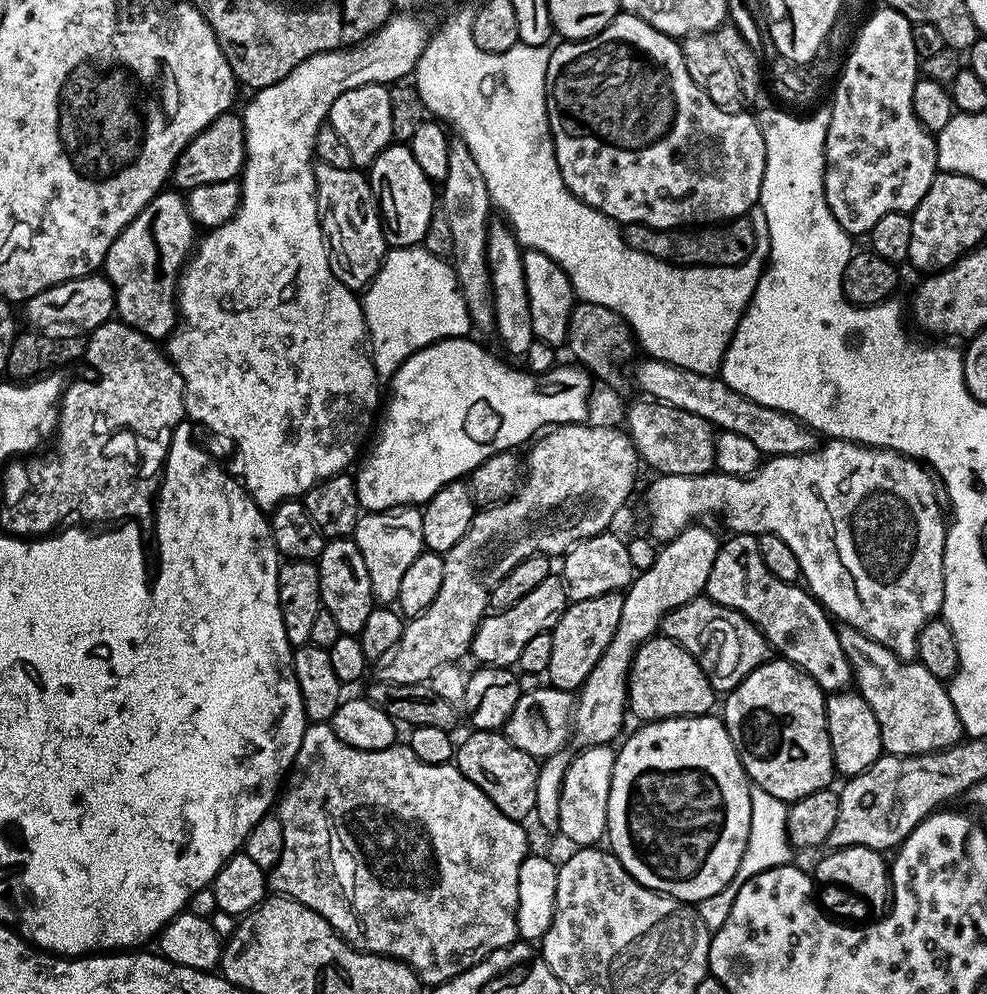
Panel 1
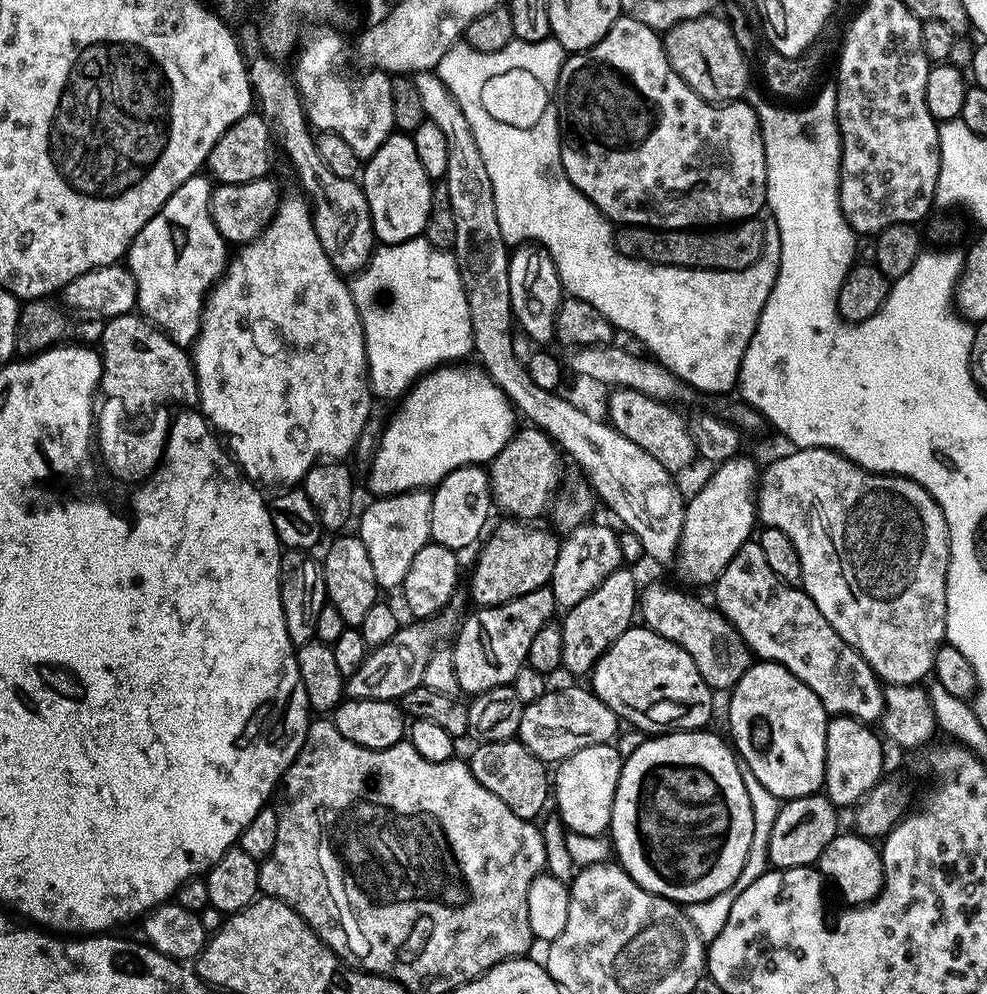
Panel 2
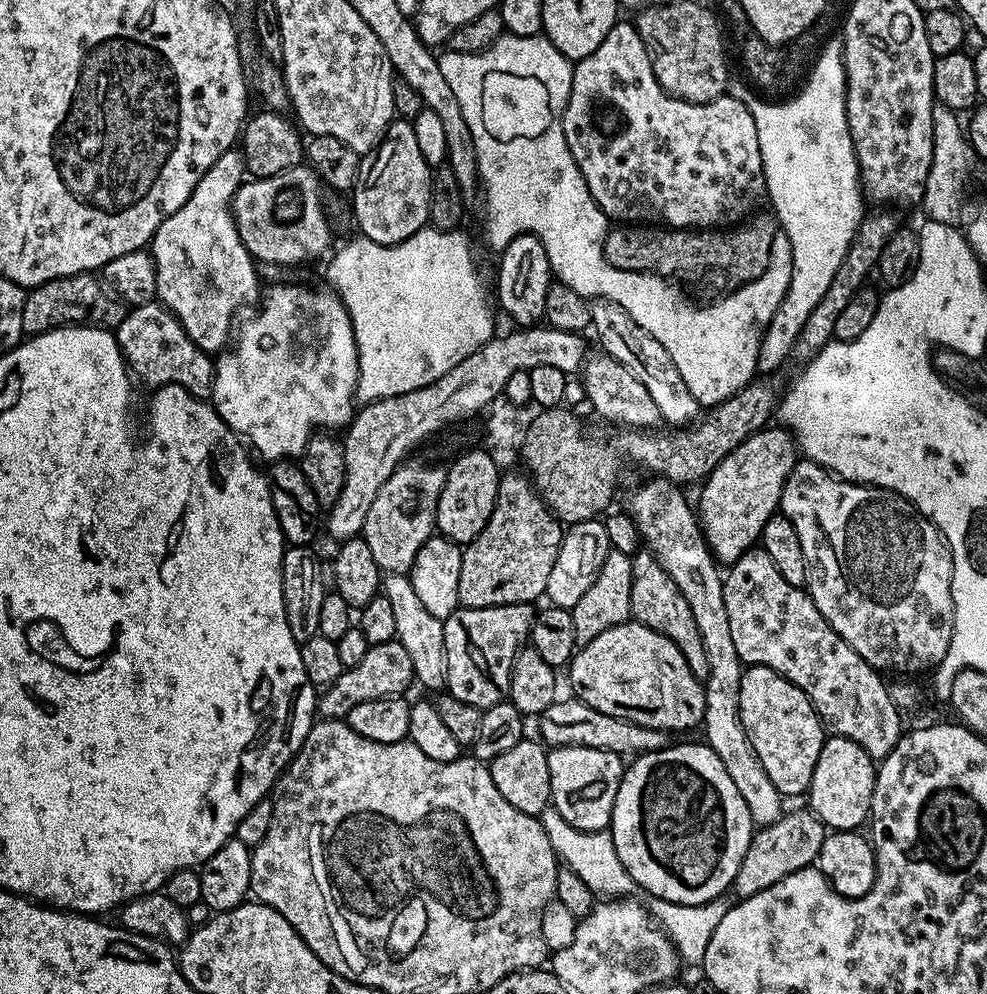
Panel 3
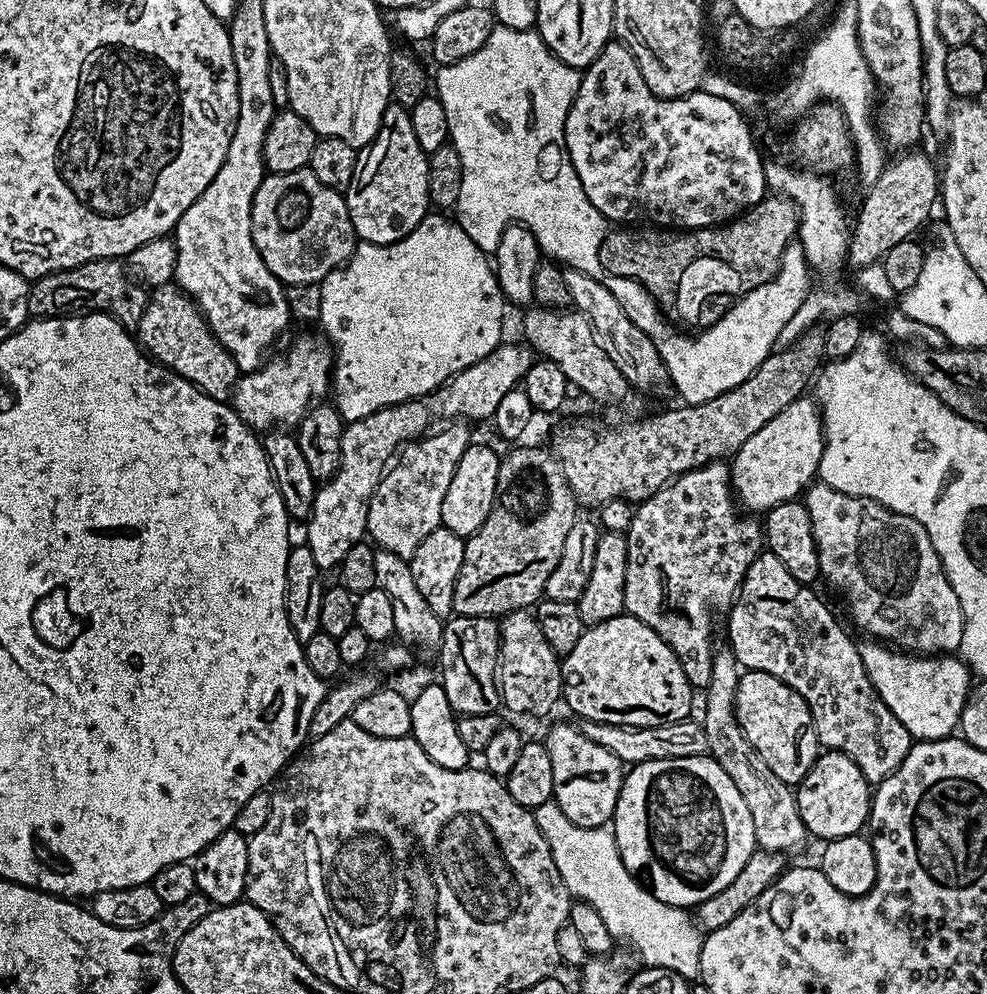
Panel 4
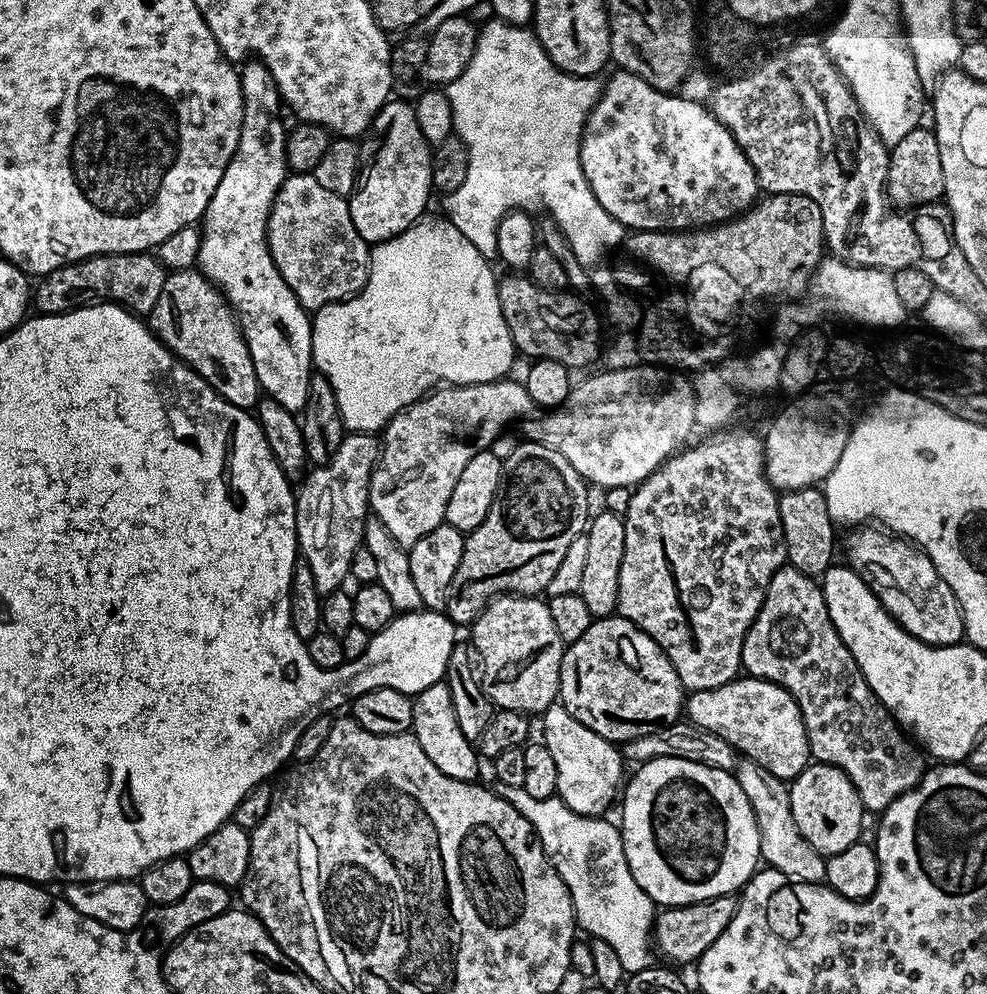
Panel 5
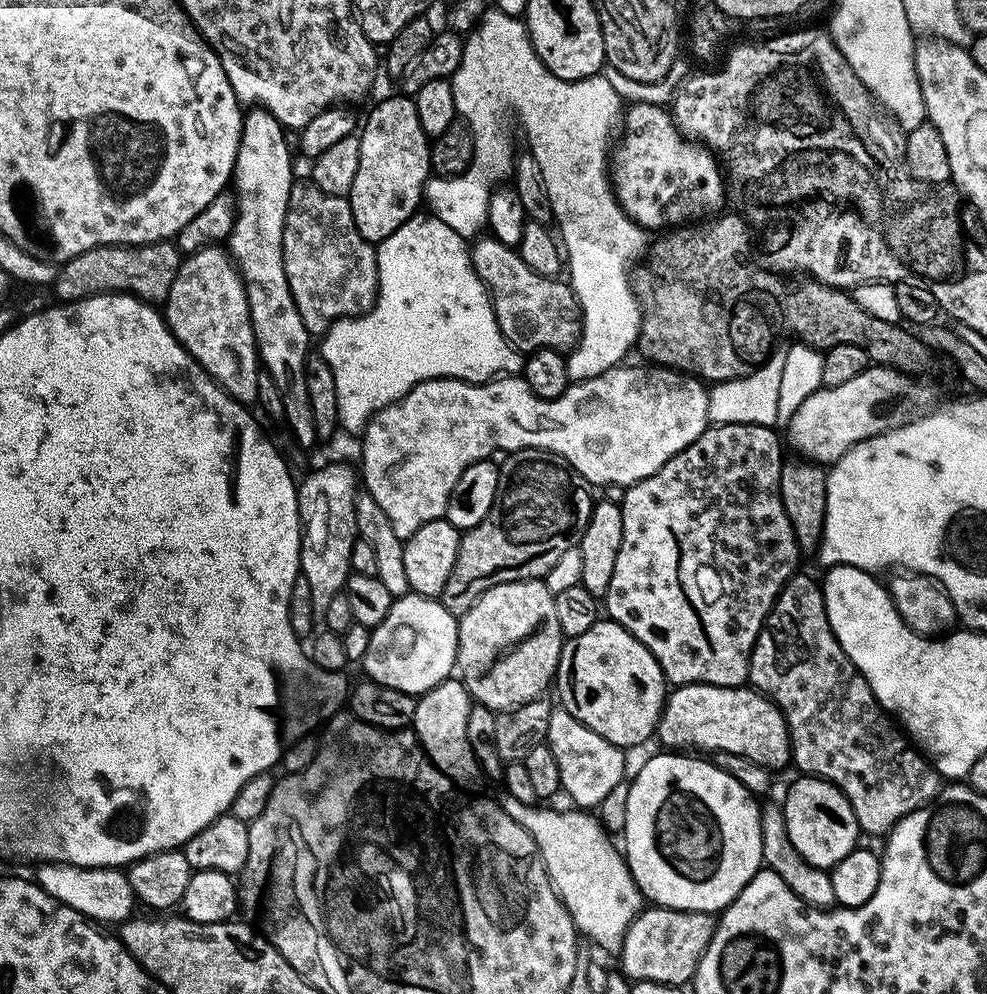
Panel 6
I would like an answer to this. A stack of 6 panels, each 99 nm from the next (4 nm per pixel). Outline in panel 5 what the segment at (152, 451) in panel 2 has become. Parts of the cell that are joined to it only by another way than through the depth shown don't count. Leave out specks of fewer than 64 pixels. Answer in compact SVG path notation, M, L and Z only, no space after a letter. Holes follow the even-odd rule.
M195 267L169 271L166 282L162 282L162 294L158 294L158 302L154 302L154 306L146 313L146 323L177 360L184 361L188 367L198 372L223 400L239 408L255 409L261 399L262 389L254 370L254 362L250 358L250 350L244 341L244 334L240 331L240 325L227 300L219 288L204 277L203 272Z

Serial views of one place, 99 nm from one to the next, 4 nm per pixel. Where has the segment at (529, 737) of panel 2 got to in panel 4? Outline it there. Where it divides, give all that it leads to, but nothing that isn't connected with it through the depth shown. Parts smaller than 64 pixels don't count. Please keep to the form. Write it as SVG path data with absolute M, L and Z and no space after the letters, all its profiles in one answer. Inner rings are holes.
M696 718L679 720L673 724L654 726L653 728L627 728L621 724L603 724L585 720L579 725L579 730L586 738L598 742L598 746L610 750L610 754L619 758L621 765L624 766L661 760L662 758L694 758L708 752L706 730L703 723Z

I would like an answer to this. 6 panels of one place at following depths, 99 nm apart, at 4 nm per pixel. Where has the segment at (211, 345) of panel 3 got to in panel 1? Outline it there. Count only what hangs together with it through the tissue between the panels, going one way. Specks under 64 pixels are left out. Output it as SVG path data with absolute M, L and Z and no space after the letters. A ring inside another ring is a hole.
M168 191L157 194L114 238L102 265L103 275L116 293L115 315L157 342L167 341L178 323L176 289L194 248L194 225L185 197L179 191Z

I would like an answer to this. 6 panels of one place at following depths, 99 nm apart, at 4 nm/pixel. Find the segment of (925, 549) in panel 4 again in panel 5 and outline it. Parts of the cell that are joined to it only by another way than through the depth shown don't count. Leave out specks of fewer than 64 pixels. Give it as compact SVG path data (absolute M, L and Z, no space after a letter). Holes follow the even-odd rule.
M856 526L848 536L846 563L870 586L878 602L914 638L934 646L950 646L965 639L964 615L960 612L954 590L934 570L934 562L903 536L876 528Z

